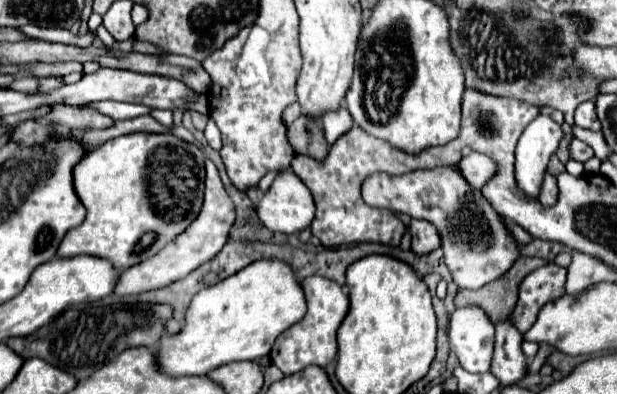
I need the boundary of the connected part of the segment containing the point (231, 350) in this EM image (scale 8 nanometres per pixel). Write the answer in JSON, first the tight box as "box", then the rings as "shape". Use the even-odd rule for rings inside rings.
{"box":[158,260,306,376],"shape":[[[256,260],[242,268],[238,274],[228,276],[226,280],[200,290],[186,312],[186,326],[180,334],[162,338],[160,350],[158,350],[158,364],[160,368],[170,376],[186,376],[186,374],[208,374],[214,368],[238,362],[238,360],[260,360],[262,356],[268,356],[272,350],[274,340],[292,324],[300,322],[306,314],[306,298],[304,290],[300,286],[300,280],[296,278],[292,266],[284,260]]]}

